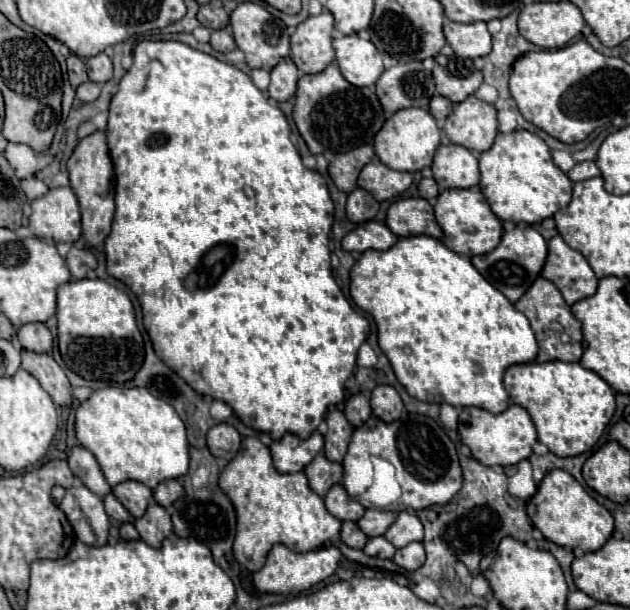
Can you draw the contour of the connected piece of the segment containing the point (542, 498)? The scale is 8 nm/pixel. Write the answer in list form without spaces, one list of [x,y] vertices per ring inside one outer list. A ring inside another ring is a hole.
[[[552,470],[528,502],[532,524],[554,544],[564,548],[582,548],[584,552],[600,550],[614,532],[612,514],[598,504],[578,482],[564,470]]]

